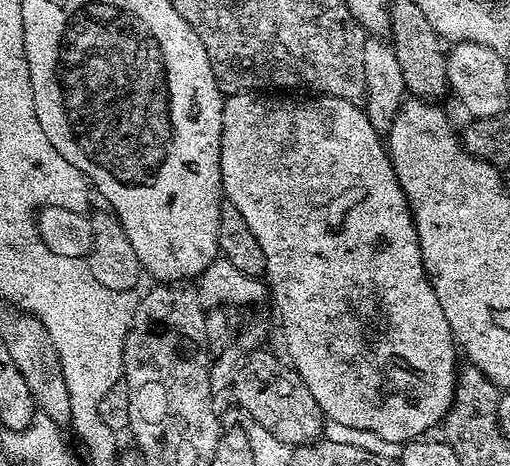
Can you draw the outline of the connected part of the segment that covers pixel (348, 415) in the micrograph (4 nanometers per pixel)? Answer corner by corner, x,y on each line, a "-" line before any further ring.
252,91
235,92
225,97
220,142
220,170
225,199
236,206
236,210
240,210
244,222
248,222
248,230
256,234
256,242
260,242
260,250
264,250
268,296
272,304
274,300
274,308
282,319
282,336
286,339
285,355
300,378
304,378
304,386
312,390
312,398
316,398
323,417
327,421
335,420
346,428
355,428
358,432
371,432
390,444
405,445
425,437
429,428
437,424
439,427
445,421
446,413
454,404
454,386
458,383
460,371
460,352
454,343
448,318
444,318
440,298
436,298
436,290
432,290
422,265
422,251
414,216
410,213
410,203
396,178
396,170
383,137
372,126
372,122
368,122
365,111
359,105
344,98
321,94
311,95
311,100
281,100
278,96
281,95

